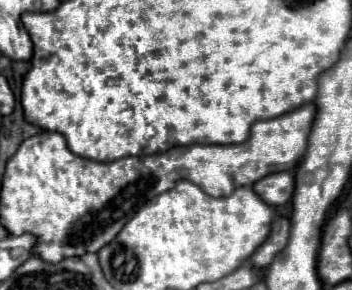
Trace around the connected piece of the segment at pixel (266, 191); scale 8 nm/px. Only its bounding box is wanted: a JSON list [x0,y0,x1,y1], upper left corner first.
[253,172,295,206]

